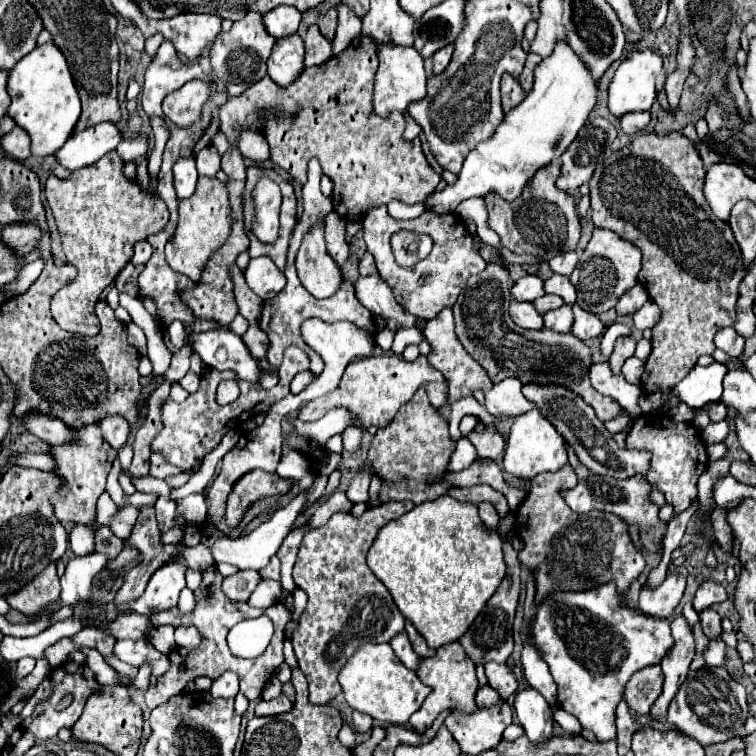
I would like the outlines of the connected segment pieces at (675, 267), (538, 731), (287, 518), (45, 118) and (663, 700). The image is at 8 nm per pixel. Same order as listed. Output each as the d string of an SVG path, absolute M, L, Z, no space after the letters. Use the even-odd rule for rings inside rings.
M639 133L629 147L605 157L591 177L591 219L595 227L611 229L621 239L631 241L643 253L643 267L639 271L639 283L647 289L649 297L661 307L663 317L653 329L653 351L645 363L641 377L641 389L645 393L671 393L689 369L695 367L701 355L715 351L713 337L721 327L733 327L737 321L737 297L739 283L749 271L741 257L729 223L721 221L705 201L705 165L693 145L681 133Z
M531 687L519 691L515 695L513 707L515 707L515 715L521 721L529 741L533 741L537 745L537 743L545 743L545 741L549 741L549 737L553 737L553 725L555 725L553 711L551 711L551 705L545 701L545 697L539 691L535 691Z
M309 489L307 491L301 491L289 505L285 505L283 509L279 509L267 523L259 525L255 531L251 531L249 535L241 537L241 539L219 539L211 551L213 551L213 557L215 557L215 563L229 563L229 565L235 565L239 569L255 569L255 571L261 571L263 567L269 565L271 557L277 555L283 539L289 535L289 531L293 529L295 521L301 517L305 505L307 505L307 497L309 497Z
M45 43L35 47L25 55L11 71L7 81L7 91L11 95L9 115L31 135L31 155L49 157L69 139L73 127L81 115L81 101L75 89L71 71L63 53L55 43Z
M677 615L671 621L671 633L673 633L675 645L673 645L673 649L669 649L669 653L661 661L661 669L663 669L663 675L665 675L663 693L653 703L651 713L649 713L651 719L657 719L657 721L665 719L669 701L675 697L677 689L685 681L689 665L691 665L693 655L695 655L693 633L691 633L691 629L689 629L689 625L687 625L687 621L685 621L683 615Z

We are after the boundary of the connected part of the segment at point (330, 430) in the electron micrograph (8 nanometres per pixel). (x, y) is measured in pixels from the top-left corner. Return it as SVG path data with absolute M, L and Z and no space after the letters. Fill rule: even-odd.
M331 409L325 417L321 417L319 421L313 421L313 423L305 423L305 421L301 421L297 417L293 417L293 419L289 417L289 423L299 435L305 435L307 439L311 439L319 447L325 447L327 441L333 435L343 433L345 427L359 425L357 419L347 409Z

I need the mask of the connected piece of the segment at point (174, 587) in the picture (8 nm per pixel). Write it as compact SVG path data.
M175 557L173 561L165 563L151 575L145 593L141 595L141 601L135 601L131 607L141 615L153 615L163 609L175 607L177 597L185 587L187 569L189 567L183 557Z

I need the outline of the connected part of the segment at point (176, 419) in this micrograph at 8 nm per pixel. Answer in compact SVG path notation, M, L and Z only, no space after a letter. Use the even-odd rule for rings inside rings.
M299 347L285 349L285 357L283 357L283 363L281 363L281 379L279 379L279 383L273 389L269 389L269 391L257 387L257 397L253 393L253 389L255 389L253 383L251 385L249 383L241 383L241 395L239 395L239 399L233 405L217 405L215 391L217 391L217 385L223 379L235 379L235 381L239 381L237 375L229 373L229 371L217 373L217 369L207 369L203 373L203 377L201 377L201 387L199 387L197 393L189 395L183 403L175 403L173 399L165 401L165 405L163 405L163 425L165 427L155 437L155 441L151 443L153 451L161 451L169 463L173 463L173 465L177 465L177 467L181 467L183 471L189 473L193 465L197 465L211 449L215 449L219 445L219 441L223 439L223 435L229 429L237 427L243 421L241 413L245 413L245 411L249 415L257 413L257 411L261 411L265 407L271 407L279 399L287 397L291 393L289 391L291 379L295 377L295 373L309 369L309 363L311 363L309 355L305 351L301 351ZM199 413L203 413L203 415L199 415Z

